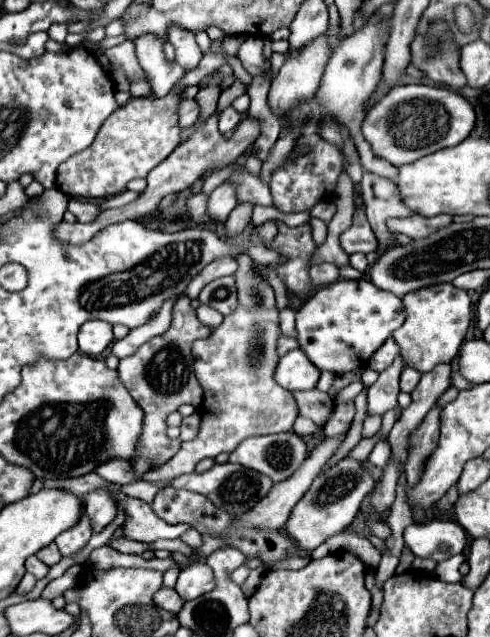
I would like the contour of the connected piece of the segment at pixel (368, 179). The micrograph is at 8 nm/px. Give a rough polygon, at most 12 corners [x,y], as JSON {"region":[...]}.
{"region":[[363,174],[361,198],[377,236],[387,250],[397,236],[389,218],[415,212],[403,204],[391,180]]}

